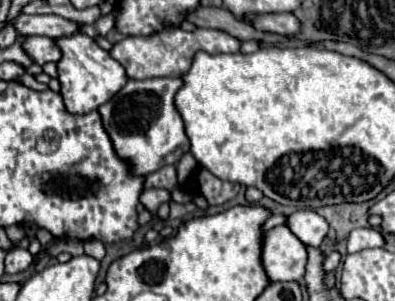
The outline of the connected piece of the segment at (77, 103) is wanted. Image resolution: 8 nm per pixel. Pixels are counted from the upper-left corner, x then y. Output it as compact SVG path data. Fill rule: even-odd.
M72 34L72 36L56 38L56 44L62 50L62 58L56 62L56 68L58 68L60 94L64 98L68 112L88 114L92 110L98 110L126 84L128 80L126 70L114 58L110 58L110 54L102 50L94 42L94 38L84 34Z

